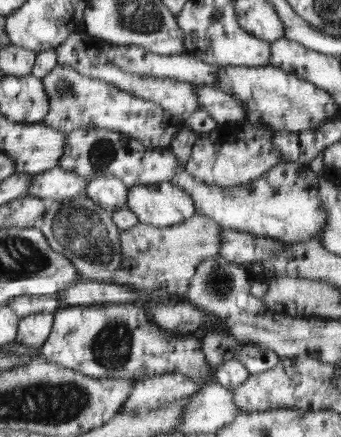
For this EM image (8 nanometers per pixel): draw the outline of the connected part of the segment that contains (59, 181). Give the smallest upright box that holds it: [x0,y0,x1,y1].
[28,165,89,203]

